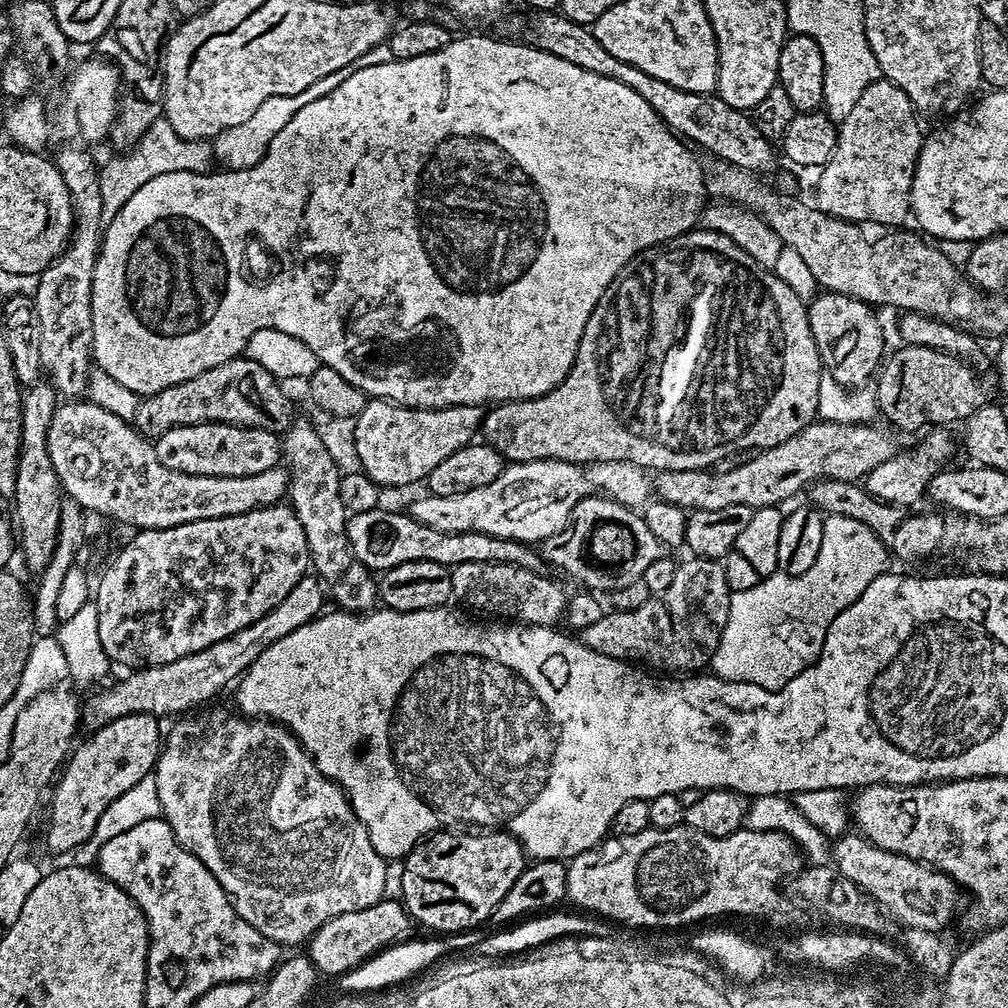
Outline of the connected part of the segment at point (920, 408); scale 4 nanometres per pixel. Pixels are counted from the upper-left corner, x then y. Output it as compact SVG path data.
M912 344L900 346L890 356L883 361L878 374L880 382L874 388L878 408L892 423L908 432L925 426L948 426L951 420L964 422L989 403L990 396L984 393L979 378L959 356L930 346Z

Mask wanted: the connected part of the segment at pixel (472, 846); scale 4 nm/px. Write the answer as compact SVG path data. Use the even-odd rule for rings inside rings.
M437 830L423 842L416 845L403 857L402 903L409 917L425 924L436 934L462 933L465 930L479 929L491 917L492 912L506 896L506 890L524 872L526 853L524 845L507 830Z

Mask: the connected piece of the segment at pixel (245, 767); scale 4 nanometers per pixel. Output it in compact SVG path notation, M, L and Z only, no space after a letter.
M208 710L197 711L200 712L197 716L189 715L187 718L177 719L175 721L177 724L169 732L167 729L154 769L158 800L162 818L168 823L170 830L174 830L178 842L190 854L197 856L206 866L206 870L210 870L210 874L214 874L214 878L231 897L232 905L236 907L238 915L246 918L246 922L250 922L250 926L254 926L254 930L258 930L266 938L281 946L287 946L307 941L328 919L335 918L338 914L365 910L366 907L374 906L379 900L384 899L385 878L372 878L374 870L340 870L340 876L344 878L334 878L336 870L326 870L326 864L332 864L334 853L342 847L343 836L369 836L369 834L364 834L366 831L364 823L354 814L352 803L345 796L343 788L320 772L300 739L285 725L271 718L249 718L244 714L231 716L228 712L204 711Z

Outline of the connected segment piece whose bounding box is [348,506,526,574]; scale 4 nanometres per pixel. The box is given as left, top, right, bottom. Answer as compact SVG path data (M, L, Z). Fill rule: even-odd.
M379 506L366 513L351 513L348 518L348 541L352 547L352 553L356 555L356 560L362 562L368 567L369 572L373 574L383 574L388 572L394 566L402 566L402 562L438 562L439 564L446 564L449 566L455 566L462 562L486 562L492 561L493 564L518 564L518 558L522 558L522 550L526 550L526 544L521 543L519 540L503 540L498 536L491 536L490 534L482 534L481 532L443 532L442 530L436 530L434 526L426 526L422 522L418 522L407 511L404 512L391 512L390 509L385 506Z

